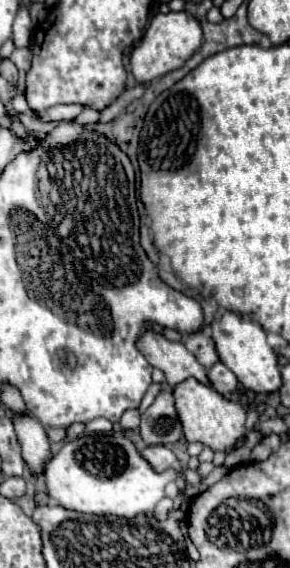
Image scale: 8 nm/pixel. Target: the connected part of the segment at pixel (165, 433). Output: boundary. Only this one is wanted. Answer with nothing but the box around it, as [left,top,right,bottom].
[140,391,182,445]

